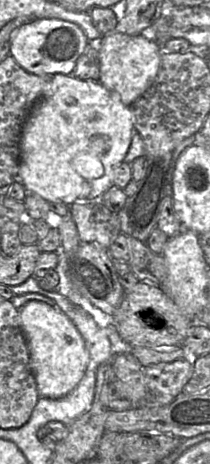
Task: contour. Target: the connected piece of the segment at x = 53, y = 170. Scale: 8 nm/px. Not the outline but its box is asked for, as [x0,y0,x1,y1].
[17,74,135,206]

